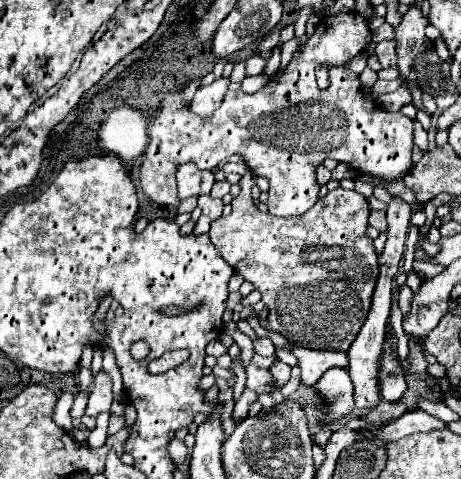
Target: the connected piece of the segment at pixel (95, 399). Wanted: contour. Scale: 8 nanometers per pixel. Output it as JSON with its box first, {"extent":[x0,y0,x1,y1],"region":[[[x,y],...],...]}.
{"extent":[87,370,113,416],"region":[[[99,370],[99,374],[95,376],[95,386],[89,394],[89,402],[87,402],[87,416],[97,416],[99,412],[109,412],[113,402],[113,394],[111,394],[111,376],[105,370]]]}

